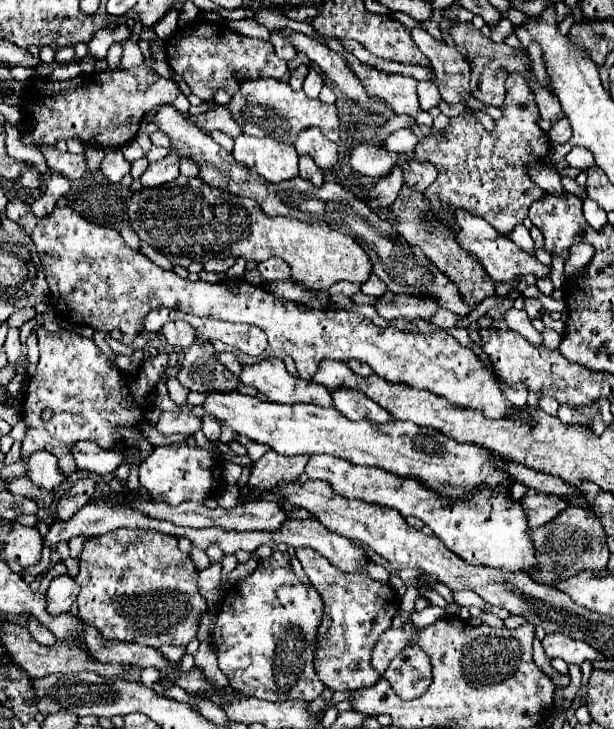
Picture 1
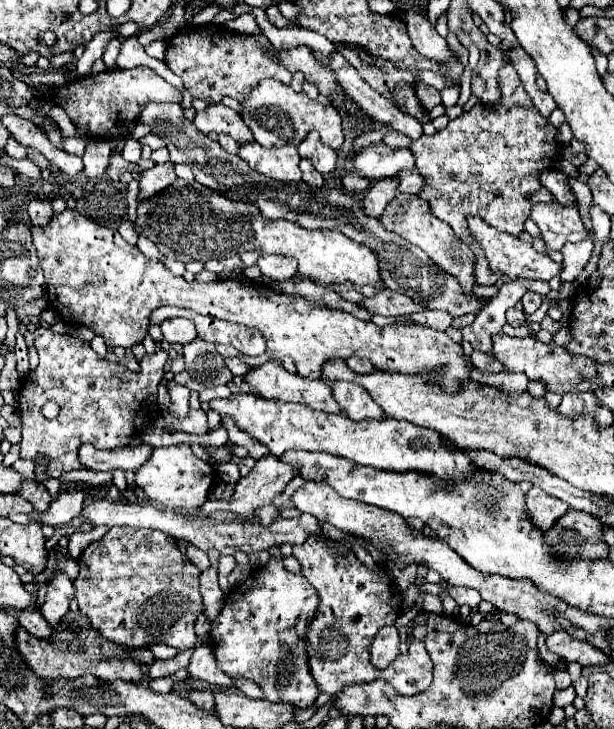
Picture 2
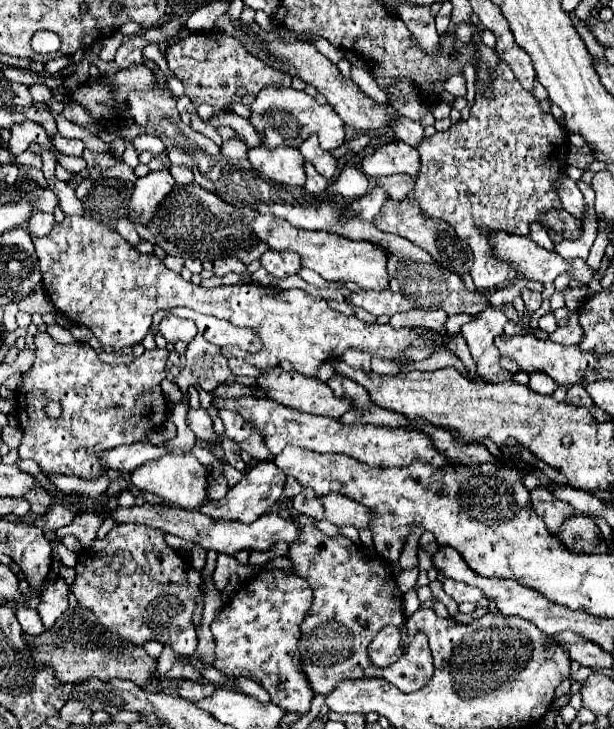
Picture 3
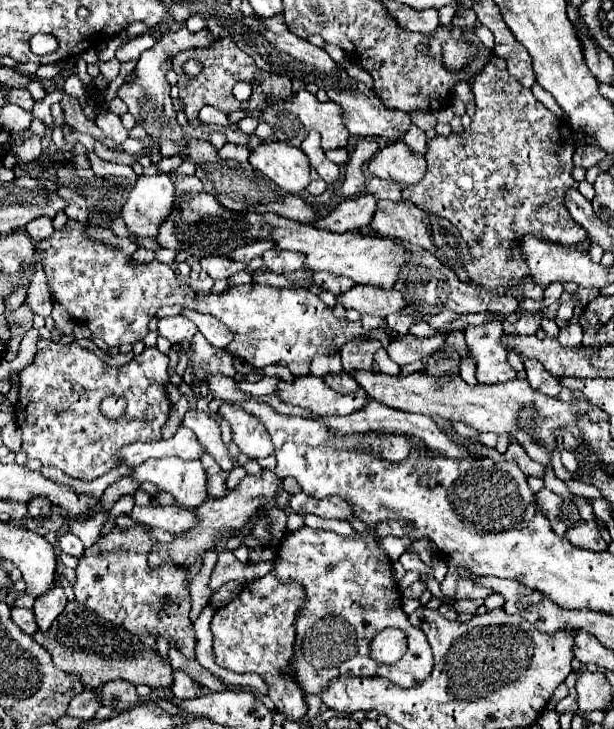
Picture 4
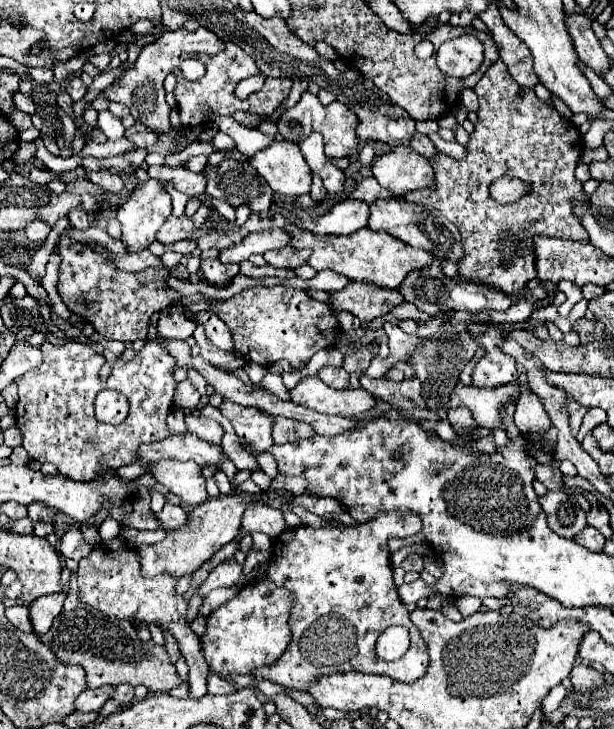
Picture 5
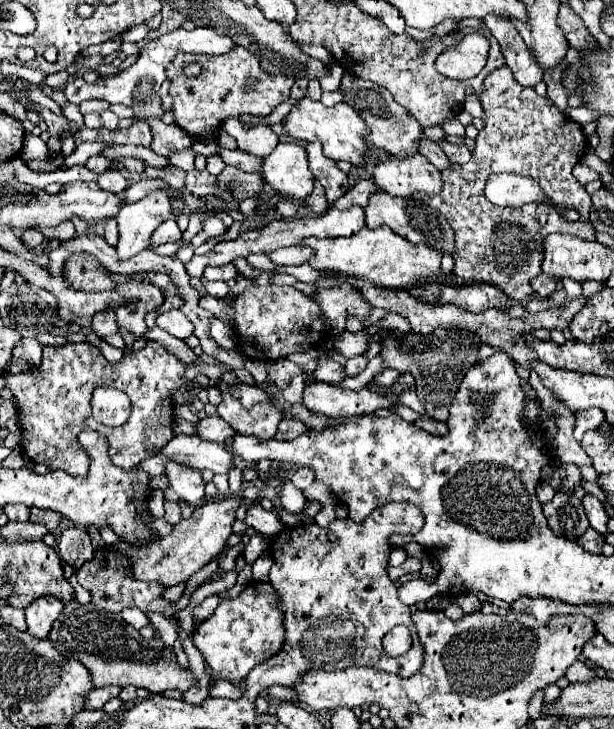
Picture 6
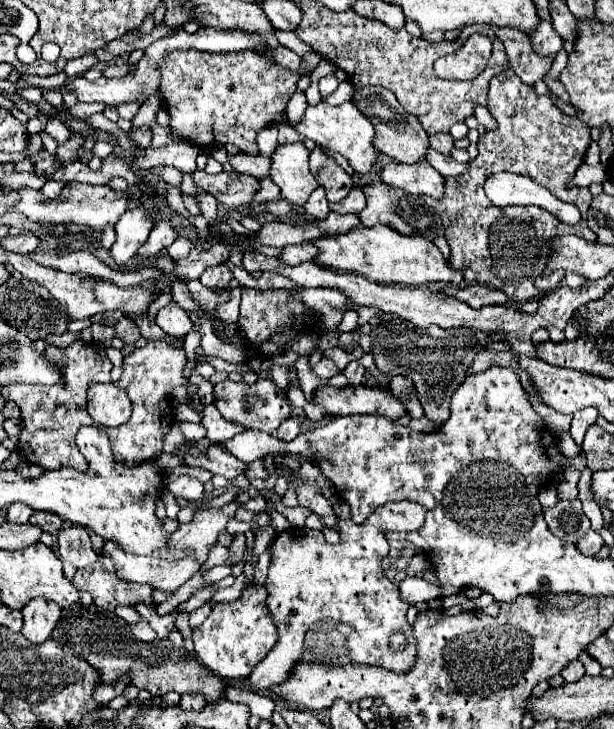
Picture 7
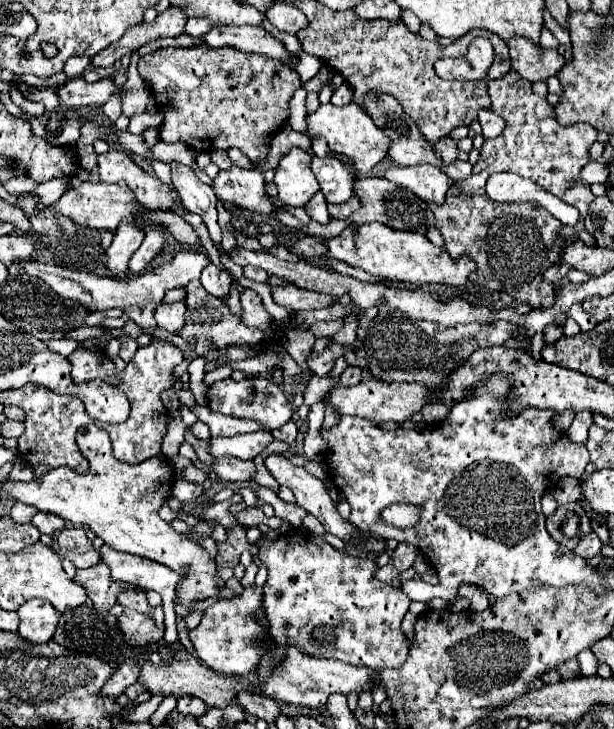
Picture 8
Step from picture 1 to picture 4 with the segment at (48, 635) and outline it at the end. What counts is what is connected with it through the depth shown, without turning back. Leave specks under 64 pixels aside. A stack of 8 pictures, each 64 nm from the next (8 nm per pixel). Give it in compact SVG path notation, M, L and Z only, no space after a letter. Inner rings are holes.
M12 608L12 620L14 620L14 624L18 624L30 636L40 630L38 624L36 624L34 612L28 610L28 608Z

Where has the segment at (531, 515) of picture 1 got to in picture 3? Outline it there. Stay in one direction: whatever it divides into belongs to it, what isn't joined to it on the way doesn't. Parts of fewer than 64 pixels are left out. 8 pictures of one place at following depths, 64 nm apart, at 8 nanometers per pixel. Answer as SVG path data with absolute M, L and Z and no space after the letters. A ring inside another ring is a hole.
M544 486L532 490L530 492L530 498L532 498L532 510L544 520L548 532L552 532L552 534L556 534L560 530L562 522L568 516L574 516L576 514L576 510L570 504L554 498L550 494L550 490L544 488Z

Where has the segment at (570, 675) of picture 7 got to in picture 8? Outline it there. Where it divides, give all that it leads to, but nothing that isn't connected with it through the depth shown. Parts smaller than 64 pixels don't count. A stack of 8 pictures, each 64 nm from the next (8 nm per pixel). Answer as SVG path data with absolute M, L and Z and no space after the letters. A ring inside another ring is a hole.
M576 658L568 660L568 664L562 664L562 666L558 668L558 674L560 674L564 680L572 680L572 678L576 678L578 672L580 672L580 664L578 664Z

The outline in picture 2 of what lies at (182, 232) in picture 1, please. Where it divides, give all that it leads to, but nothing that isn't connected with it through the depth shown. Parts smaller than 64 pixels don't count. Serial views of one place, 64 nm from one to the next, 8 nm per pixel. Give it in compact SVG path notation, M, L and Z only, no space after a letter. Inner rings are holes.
M176 180L164 192L138 202L138 226L152 240L164 258L182 262L224 258L260 250L262 254L282 254L298 262L298 274L318 286L332 286L350 280L356 286L376 286L380 282L376 254L344 236L338 230L306 230L290 220L266 220L256 204L234 202L198 182Z

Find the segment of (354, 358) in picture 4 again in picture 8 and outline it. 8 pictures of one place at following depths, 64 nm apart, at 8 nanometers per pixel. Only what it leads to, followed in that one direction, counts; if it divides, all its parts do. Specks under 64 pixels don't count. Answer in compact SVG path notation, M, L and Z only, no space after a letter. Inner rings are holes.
M348 366L348 368L342 372L338 386L356 386L360 380L362 380L362 368L358 368L358 366Z

